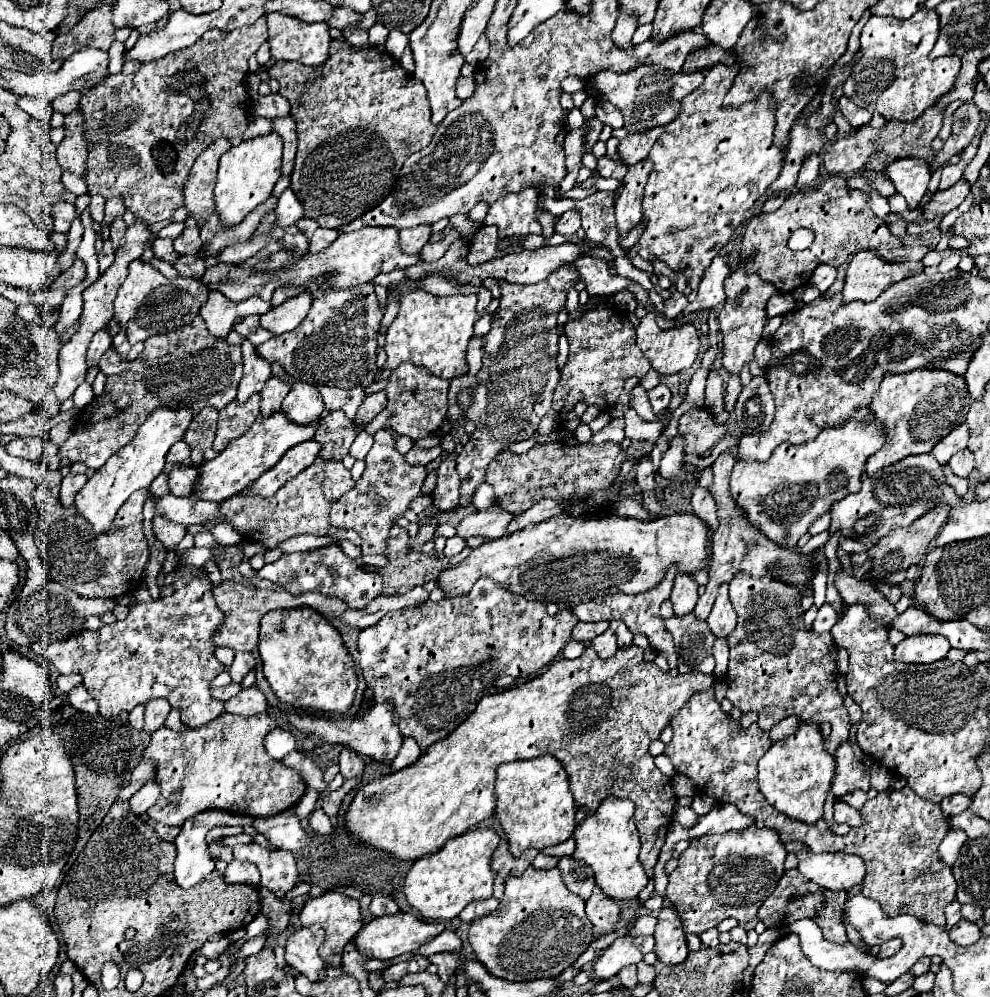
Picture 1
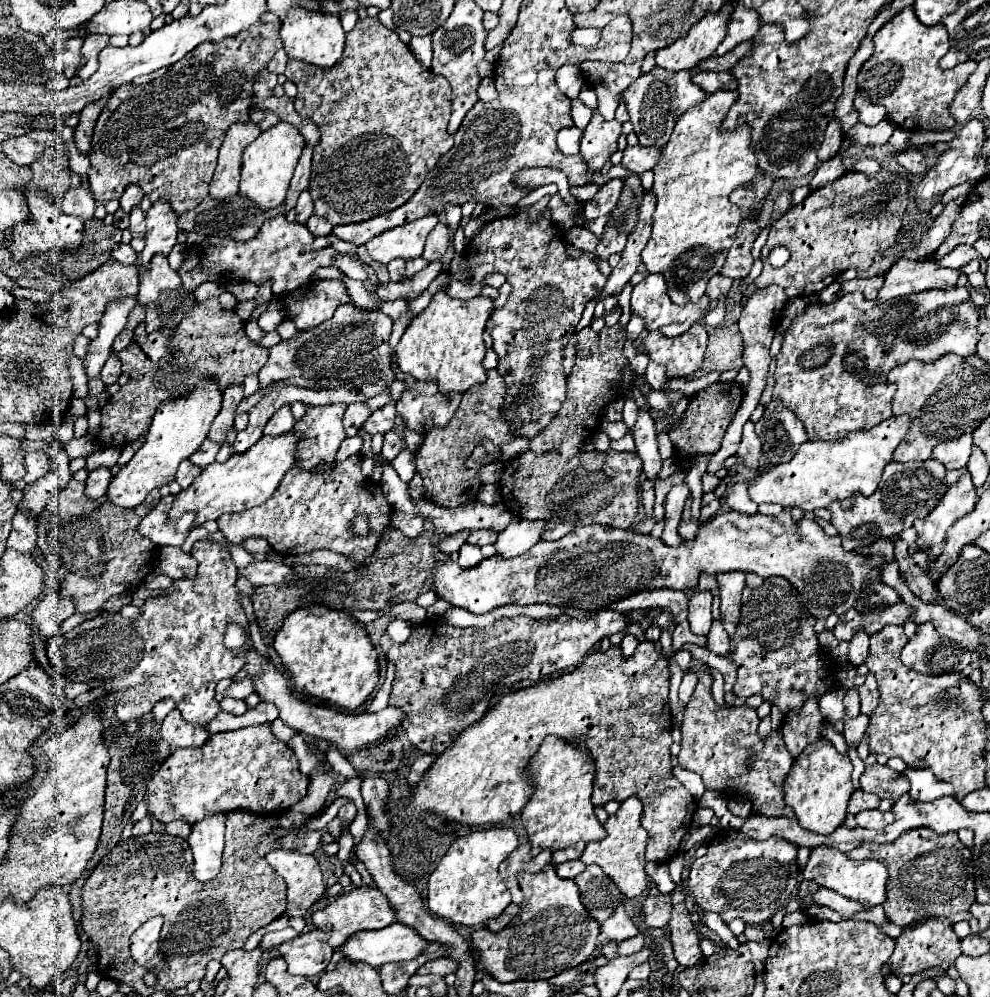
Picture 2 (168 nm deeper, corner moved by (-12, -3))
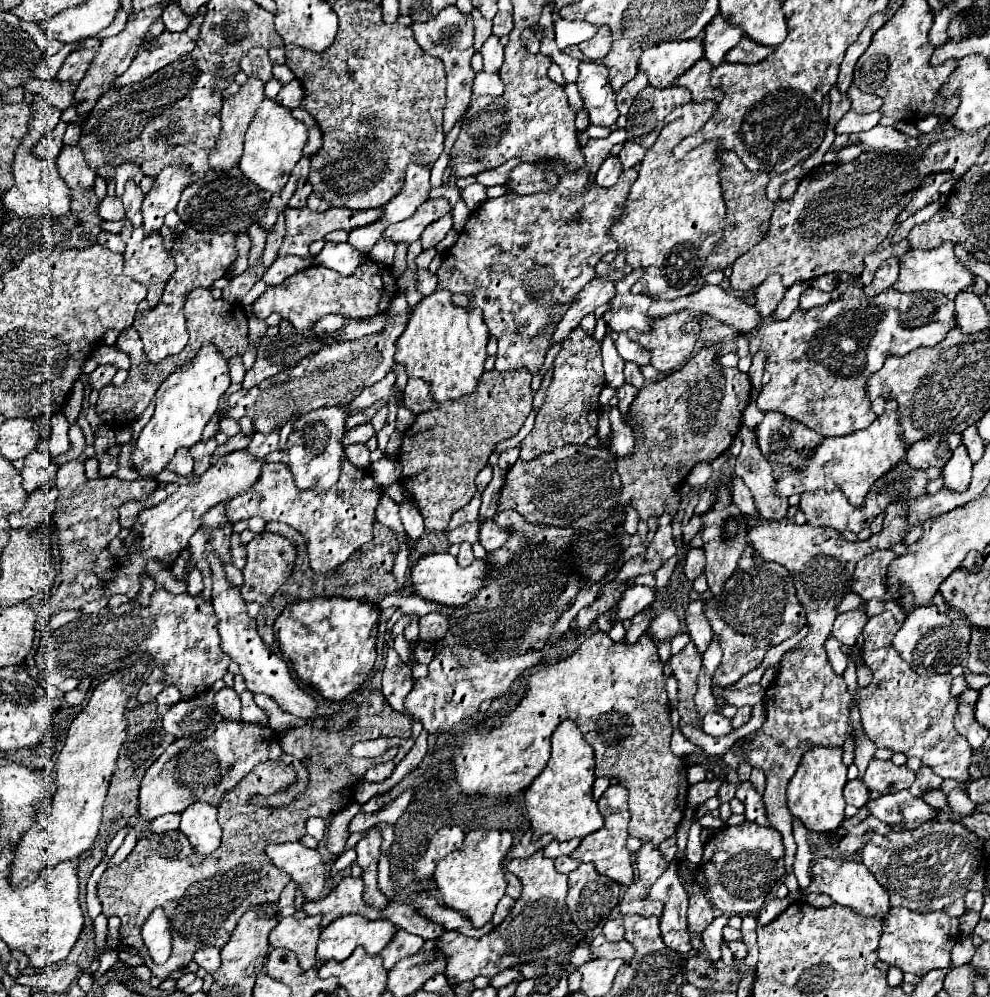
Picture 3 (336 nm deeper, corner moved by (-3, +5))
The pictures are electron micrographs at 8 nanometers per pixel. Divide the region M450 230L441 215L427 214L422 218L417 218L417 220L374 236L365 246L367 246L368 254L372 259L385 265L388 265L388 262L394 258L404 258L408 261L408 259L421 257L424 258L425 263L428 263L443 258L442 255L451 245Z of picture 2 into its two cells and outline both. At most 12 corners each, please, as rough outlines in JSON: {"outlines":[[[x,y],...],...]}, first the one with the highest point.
{"outlines":[[[427,214],[374,236],[365,245],[375,261],[421,257],[442,221]],[[444,220],[431,230],[421,255],[425,263],[443,258],[451,245]]]}

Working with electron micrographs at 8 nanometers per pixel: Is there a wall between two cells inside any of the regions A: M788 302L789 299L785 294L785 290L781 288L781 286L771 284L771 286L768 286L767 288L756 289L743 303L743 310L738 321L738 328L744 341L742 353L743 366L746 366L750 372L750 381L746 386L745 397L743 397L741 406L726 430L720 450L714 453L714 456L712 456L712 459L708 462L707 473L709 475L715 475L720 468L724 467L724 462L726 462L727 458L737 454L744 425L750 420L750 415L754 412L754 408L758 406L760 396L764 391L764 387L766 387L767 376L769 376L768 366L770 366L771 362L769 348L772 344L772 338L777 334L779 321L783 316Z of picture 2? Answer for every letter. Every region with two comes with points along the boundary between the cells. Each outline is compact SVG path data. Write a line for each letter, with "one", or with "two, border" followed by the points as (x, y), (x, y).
A: one

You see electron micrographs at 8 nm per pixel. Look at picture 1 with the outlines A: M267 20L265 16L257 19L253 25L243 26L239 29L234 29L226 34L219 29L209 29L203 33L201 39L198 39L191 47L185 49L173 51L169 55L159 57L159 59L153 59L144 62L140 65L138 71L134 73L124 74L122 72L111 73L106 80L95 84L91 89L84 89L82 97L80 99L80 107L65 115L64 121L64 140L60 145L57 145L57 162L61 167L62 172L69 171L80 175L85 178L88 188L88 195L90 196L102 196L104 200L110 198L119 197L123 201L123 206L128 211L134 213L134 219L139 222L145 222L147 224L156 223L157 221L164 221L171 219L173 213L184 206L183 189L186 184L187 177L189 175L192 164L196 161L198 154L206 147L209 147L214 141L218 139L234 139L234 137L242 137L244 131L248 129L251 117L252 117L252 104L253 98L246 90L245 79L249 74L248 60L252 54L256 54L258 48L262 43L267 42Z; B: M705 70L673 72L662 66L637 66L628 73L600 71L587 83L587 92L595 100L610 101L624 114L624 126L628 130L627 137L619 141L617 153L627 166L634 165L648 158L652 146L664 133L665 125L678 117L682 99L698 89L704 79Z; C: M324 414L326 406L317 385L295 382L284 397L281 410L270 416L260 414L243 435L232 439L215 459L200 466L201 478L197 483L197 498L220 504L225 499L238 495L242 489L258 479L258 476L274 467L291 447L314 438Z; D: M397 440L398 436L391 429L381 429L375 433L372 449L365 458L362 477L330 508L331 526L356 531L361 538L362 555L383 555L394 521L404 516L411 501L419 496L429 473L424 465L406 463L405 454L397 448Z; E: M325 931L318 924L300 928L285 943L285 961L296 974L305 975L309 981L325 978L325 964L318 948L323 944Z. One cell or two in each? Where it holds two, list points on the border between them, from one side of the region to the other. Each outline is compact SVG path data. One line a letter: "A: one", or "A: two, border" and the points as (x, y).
A: two, border (79, 108), (83, 115), (83, 130), (87, 142), (85, 177)
B: two, border (664, 125), (657, 124), (641, 132), (629, 134)
C: two, border (280, 410), (298, 423), (309, 423), (316, 419), (320, 420)
D: one
E: one

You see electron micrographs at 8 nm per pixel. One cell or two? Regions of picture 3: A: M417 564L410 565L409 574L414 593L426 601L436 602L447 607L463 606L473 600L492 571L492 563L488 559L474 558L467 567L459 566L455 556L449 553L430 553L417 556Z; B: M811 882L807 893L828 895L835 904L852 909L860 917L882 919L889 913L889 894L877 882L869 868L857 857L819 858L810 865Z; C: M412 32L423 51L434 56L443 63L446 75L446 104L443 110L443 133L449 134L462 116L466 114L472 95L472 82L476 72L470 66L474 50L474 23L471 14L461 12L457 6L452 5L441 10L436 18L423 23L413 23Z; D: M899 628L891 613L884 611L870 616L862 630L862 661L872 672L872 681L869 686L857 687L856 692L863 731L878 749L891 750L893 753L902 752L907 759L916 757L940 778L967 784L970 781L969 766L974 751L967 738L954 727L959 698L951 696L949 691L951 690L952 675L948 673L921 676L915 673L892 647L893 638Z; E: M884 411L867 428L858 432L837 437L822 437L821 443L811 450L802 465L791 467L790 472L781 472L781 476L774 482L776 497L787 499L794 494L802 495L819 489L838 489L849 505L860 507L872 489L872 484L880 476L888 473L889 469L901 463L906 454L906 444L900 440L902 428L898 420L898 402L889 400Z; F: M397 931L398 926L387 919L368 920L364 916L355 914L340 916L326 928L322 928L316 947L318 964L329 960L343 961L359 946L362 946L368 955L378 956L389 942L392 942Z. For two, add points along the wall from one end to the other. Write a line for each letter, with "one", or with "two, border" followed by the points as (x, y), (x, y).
A: one
B: one
C: one
D: one
E: one
F: one

